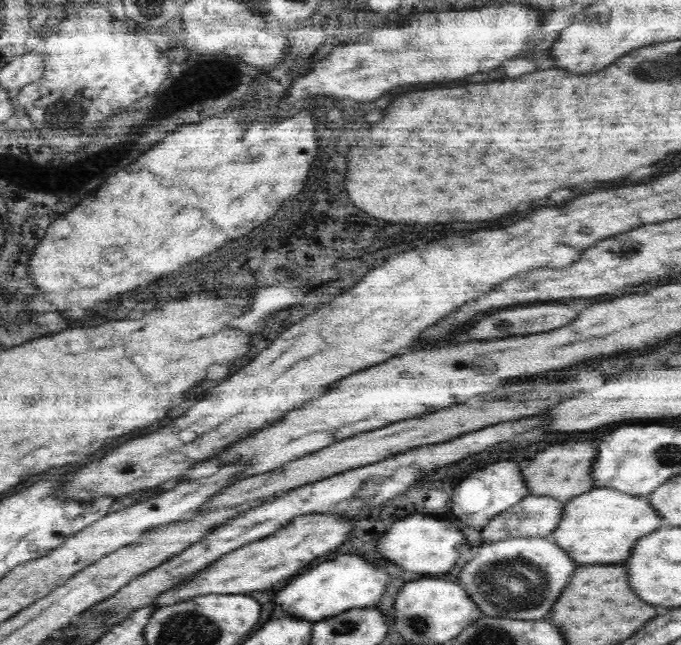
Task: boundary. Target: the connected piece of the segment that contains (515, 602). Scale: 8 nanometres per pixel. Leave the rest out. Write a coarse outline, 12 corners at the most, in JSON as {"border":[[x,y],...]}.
{"border":[[550,538],[484,542],[460,582],[483,614],[546,618],[578,566]]}

